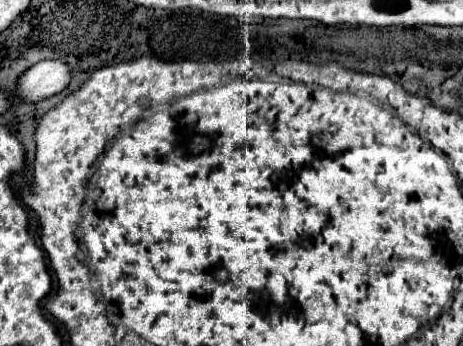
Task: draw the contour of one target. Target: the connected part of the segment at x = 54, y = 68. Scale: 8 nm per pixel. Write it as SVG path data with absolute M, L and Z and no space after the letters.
M60 59L40 61L20 77L16 91L22 97L22 101L34 103L60 93L62 89L66 89L70 79L72 69L66 61Z

